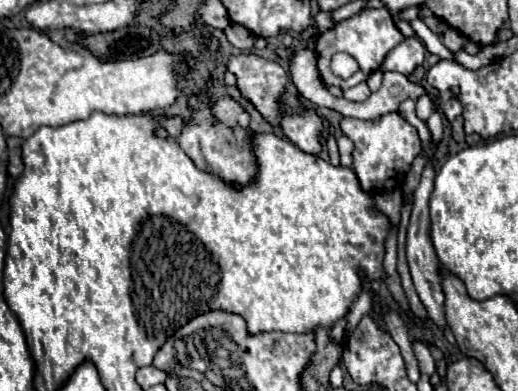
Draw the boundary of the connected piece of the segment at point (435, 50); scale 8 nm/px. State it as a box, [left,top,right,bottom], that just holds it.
[411,20,455,60]

